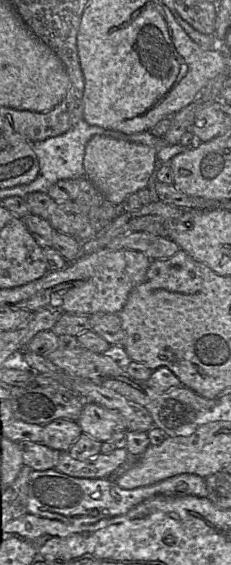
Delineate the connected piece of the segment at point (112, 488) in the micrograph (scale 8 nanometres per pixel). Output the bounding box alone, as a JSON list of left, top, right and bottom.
[27,468,207,525]

